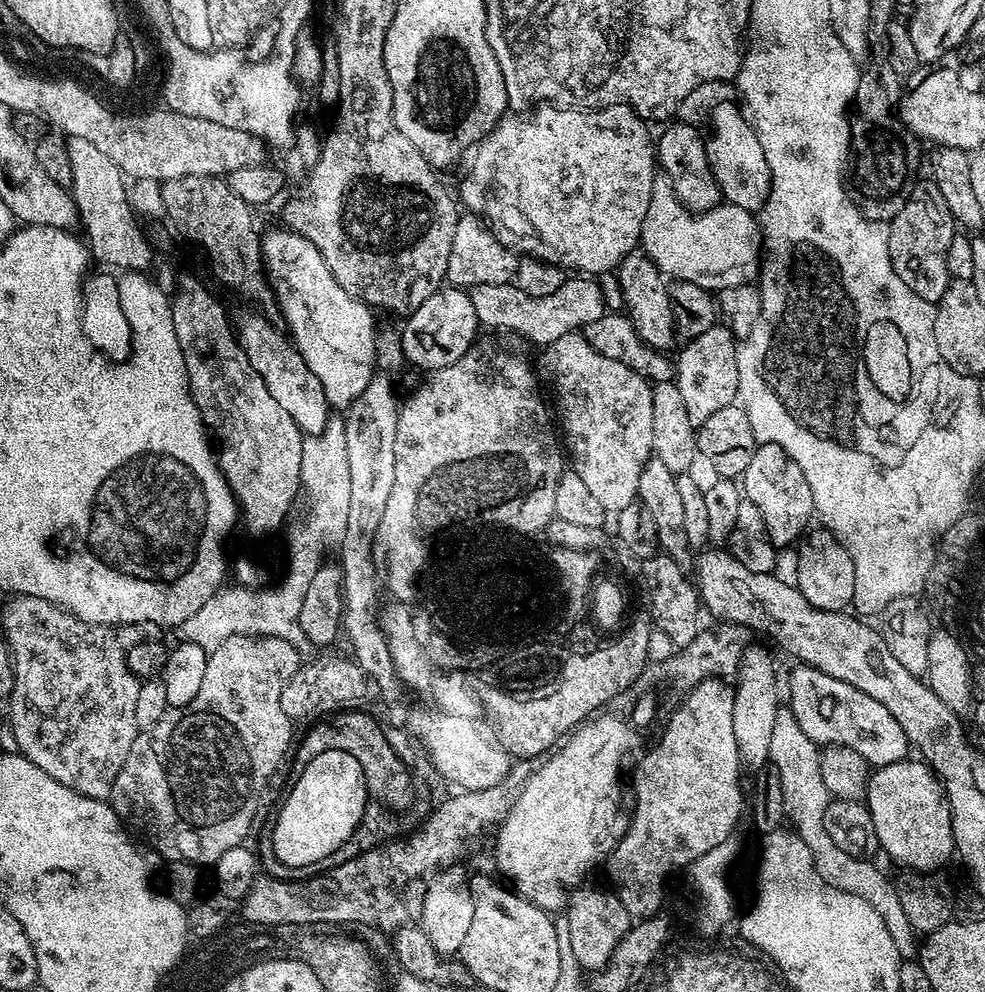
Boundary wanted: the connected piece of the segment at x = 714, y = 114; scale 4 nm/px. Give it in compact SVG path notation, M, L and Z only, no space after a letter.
M724 100L721 104L717 103L710 113L712 137L709 135L706 140L708 161L723 199L756 214L763 209L772 192L772 168L766 162L766 154L762 154L762 142L758 142L758 134L752 129L749 117L742 111L741 105L736 104Z

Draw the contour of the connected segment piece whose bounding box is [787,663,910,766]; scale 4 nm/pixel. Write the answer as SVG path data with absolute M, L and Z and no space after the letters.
M797 663L796 669L788 676L788 700L787 703L792 709L796 721L802 730L813 740L817 746L827 746L829 744L841 744L850 746L862 754L862 758L868 760L869 765L879 766L882 764L893 764L899 760L905 759L909 755L910 745L902 726L898 724L898 718L882 706L870 694L862 694L854 686L842 682L838 678L830 678L830 674L822 674L822 670L811 668L808 664Z

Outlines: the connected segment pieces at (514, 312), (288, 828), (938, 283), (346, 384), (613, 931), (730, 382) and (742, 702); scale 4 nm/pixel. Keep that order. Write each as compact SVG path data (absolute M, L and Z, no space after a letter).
M592 278L565 279L554 294L534 296L521 288L508 284L483 284L470 289L474 310L480 316L481 325L493 324L496 328L505 328L508 332L517 332L536 344L547 346L566 334L583 329L585 324L598 322L606 315L604 298L599 283Z
M325 750L318 754L318 758L307 764L302 774L291 782L292 789L272 824L272 852L278 863L285 864L288 870L295 870L298 866L310 866L310 862L319 862L334 854L334 850L338 850L338 846L342 846L342 842L346 842L350 834L354 834L354 830L360 825L360 819L364 817L364 809L370 803L370 793L358 758L354 758L354 754L346 750Z
M917 183L911 189L902 210L898 210L898 214L891 220L888 245L898 278L902 278L902 282L906 282L906 286L910 286L910 290L914 290L918 298L926 298L926 302L937 305L942 294L946 294L950 279L946 253L950 250L950 242L958 234L958 225L935 183L927 183Z
M279 227L263 233L263 271L276 293L276 302L283 321L288 322L287 331L298 354L314 370L314 378L322 382L329 405L347 410L378 372L373 309L338 286L314 242L287 227Z
M577 887L570 896L566 947L574 950L574 958L580 963L581 969L588 971L589 968L589 973L595 974L608 965L618 942L622 942L622 938L632 927L634 917L626 910L615 891L584 887Z
M717 326L698 334L698 338L688 340L680 352L680 360L674 364L674 383L682 390L682 402L686 402L686 412L694 426L706 422L722 406L737 403L742 392L740 383L740 357L738 340L728 326Z
M752 642L743 652L734 691L734 736L740 760L747 769L749 767L750 771L756 772L769 761L771 735L780 709L774 662L769 650L758 642Z

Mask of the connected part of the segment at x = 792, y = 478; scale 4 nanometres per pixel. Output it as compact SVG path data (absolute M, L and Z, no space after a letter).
M777 444L757 447L754 458L750 458L750 466L746 466L744 471L742 492L750 502L754 502L754 506L758 506L762 522L766 522L766 534L777 546L792 544L796 539L799 541L805 535L804 527L814 520L816 507L814 494L810 494L810 482L806 482L802 466L798 466L798 462L794 462L794 458Z

